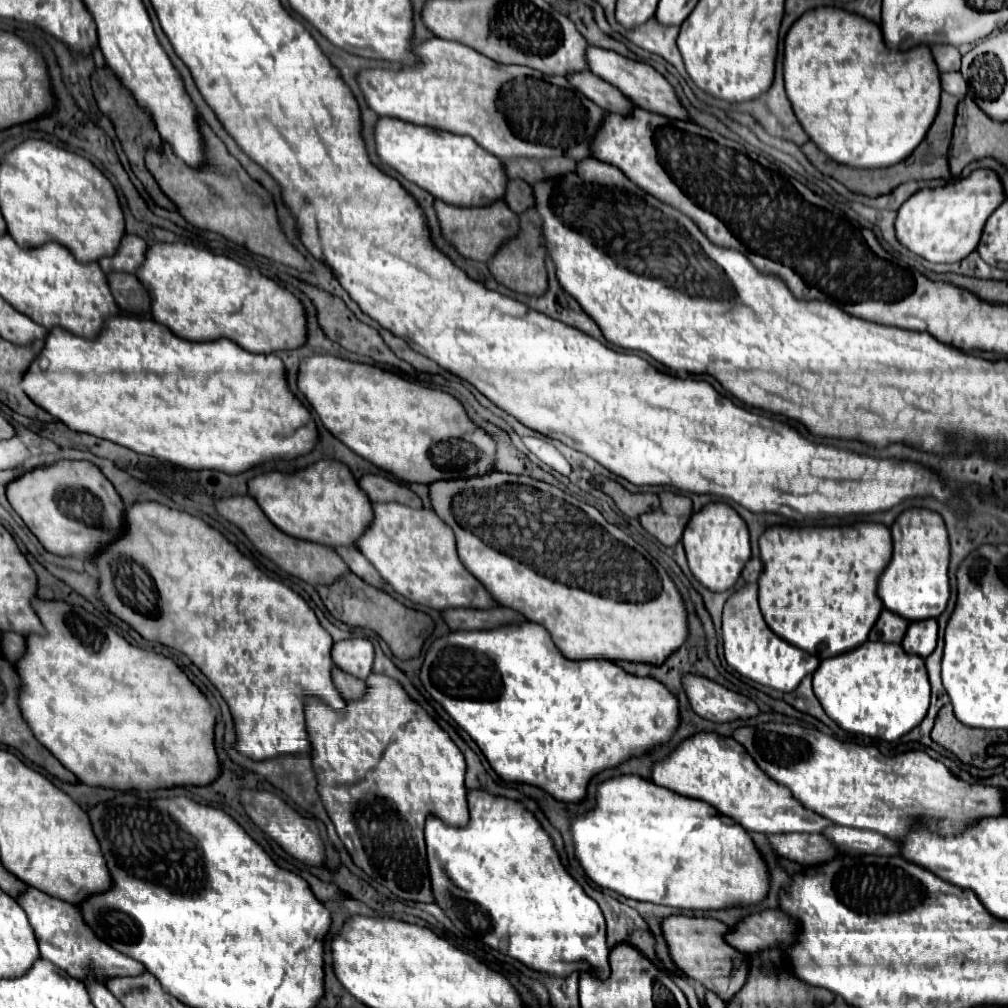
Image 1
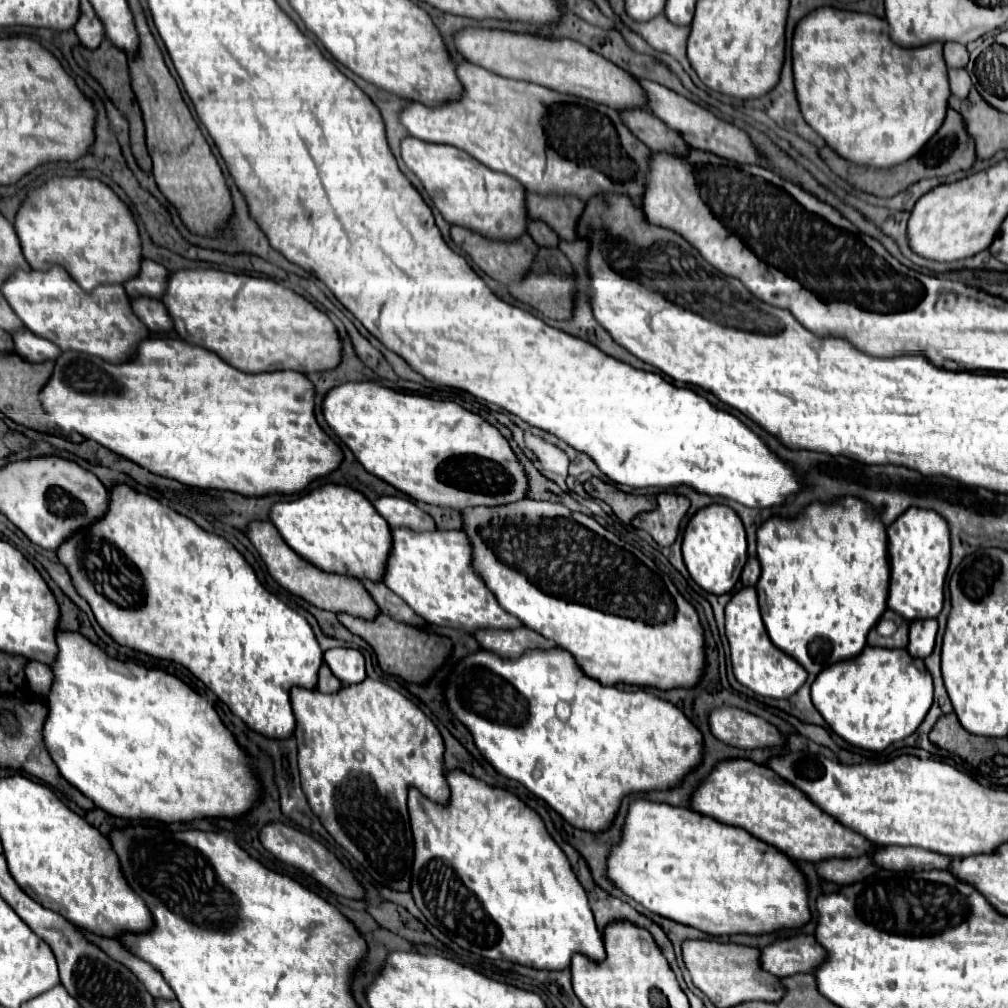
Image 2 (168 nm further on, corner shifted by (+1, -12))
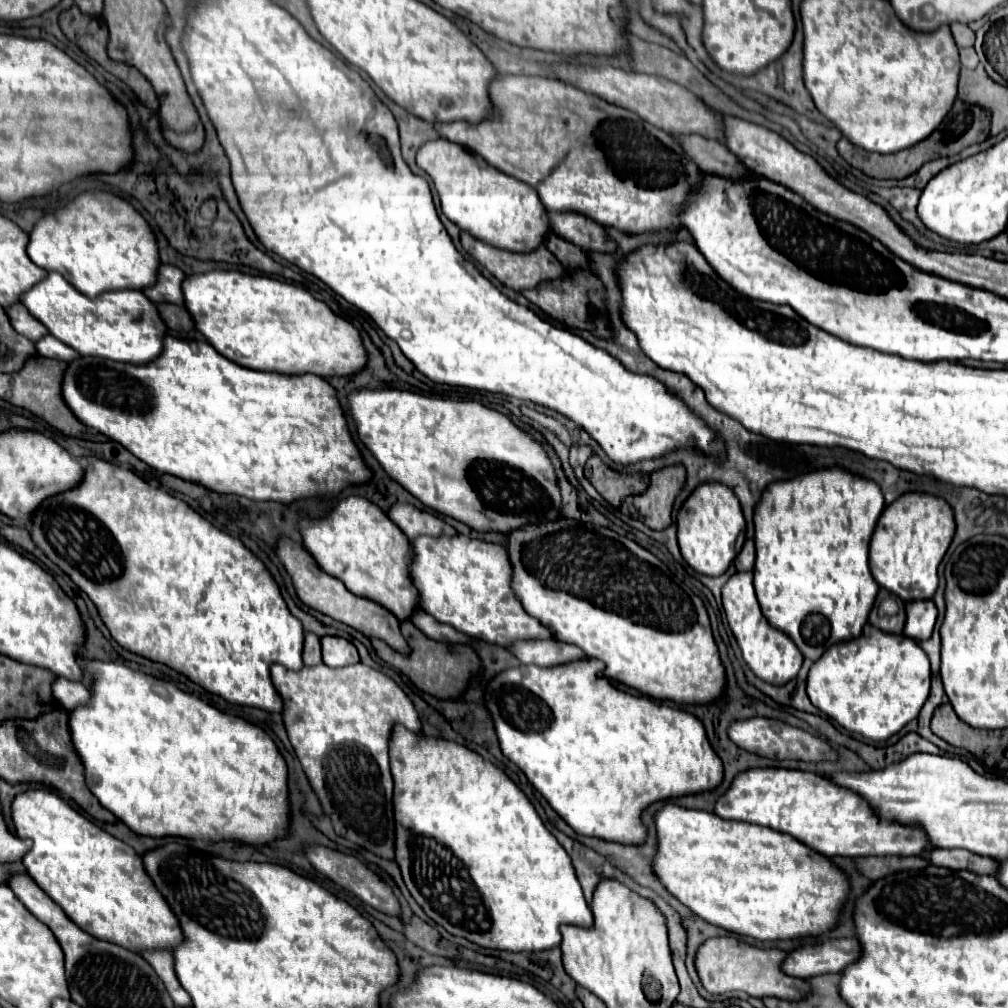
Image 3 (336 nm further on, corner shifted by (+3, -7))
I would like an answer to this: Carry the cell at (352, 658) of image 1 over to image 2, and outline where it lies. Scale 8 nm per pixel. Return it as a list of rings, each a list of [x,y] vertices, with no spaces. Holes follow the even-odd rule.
[[[330,649],[324,653],[324,661],[344,685],[362,683],[366,679],[364,655],[358,649]]]

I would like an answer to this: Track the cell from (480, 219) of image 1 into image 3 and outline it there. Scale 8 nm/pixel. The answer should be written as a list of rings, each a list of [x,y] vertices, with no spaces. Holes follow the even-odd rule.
[[[462,232],[462,246],[464,250],[476,258],[494,278],[498,278],[504,286],[516,290],[516,292],[522,292],[522,290],[530,290],[530,288],[536,288],[540,282],[546,282],[546,280],[556,280],[556,278],[564,278],[566,276],[566,270],[564,266],[556,260],[556,256],[546,248],[546,246],[540,246],[536,252],[530,252],[530,254],[514,254],[514,252],[506,252],[506,250],[498,250],[498,248],[492,248],[492,246],[486,246],[482,242],[478,242],[476,238],[472,238],[468,232]]]

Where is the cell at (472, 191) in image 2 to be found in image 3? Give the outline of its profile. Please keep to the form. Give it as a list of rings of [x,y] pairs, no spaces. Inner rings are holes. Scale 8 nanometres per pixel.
[[[438,138],[426,142],[418,150],[416,164],[434,180],[444,216],[460,230],[480,238],[480,242],[500,250],[526,254],[528,250],[542,246],[548,238],[548,210],[544,210],[538,192],[522,180],[492,168],[478,154],[460,144]]]

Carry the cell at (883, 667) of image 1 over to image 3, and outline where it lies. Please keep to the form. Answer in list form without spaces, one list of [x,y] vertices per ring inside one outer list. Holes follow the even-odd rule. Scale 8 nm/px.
[[[872,624],[864,626],[864,632],[858,638],[848,642],[838,642],[830,646],[818,662],[812,664],[808,672],[808,698],[824,714],[834,718],[842,728],[856,732],[868,740],[888,740],[904,724],[914,720],[922,710],[930,692],[930,662],[926,652],[916,644],[916,640],[904,634],[888,634]]]

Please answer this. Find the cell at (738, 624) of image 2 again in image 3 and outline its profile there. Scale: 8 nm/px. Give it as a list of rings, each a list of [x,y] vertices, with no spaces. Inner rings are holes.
[[[736,572],[734,576],[730,576],[730,580],[722,586],[722,604],[724,604],[726,616],[728,616],[728,624],[740,644],[742,656],[744,656],[746,664],[750,666],[750,670],[758,678],[762,678],[764,682],[770,682],[770,684],[786,684],[792,678],[796,678],[804,656],[800,654],[800,650],[792,642],[792,638],[788,638],[788,634],[770,626],[770,622],[764,618],[764,614],[758,606],[756,594],[754,594],[752,572]]]

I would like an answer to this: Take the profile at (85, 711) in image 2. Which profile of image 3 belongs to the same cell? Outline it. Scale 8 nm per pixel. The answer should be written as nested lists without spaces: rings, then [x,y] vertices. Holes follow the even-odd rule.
[[[80,660],[80,662],[84,666],[84,670],[88,670],[94,676],[92,700],[86,706],[78,706],[70,712],[70,732],[72,732],[74,748],[86,768],[86,784],[104,808],[108,808],[114,816],[118,816],[136,834],[152,836],[152,838],[180,836],[180,838],[204,840],[204,842],[224,842],[226,840],[226,842],[238,842],[238,844],[270,844],[274,838],[280,838],[286,834],[286,830],[290,826],[290,822],[286,818],[286,816],[290,816],[288,766],[286,766],[286,760],[282,758],[282,754],[278,752],[276,744],[272,742],[272,738],[260,726],[254,726],[244,718],[224,714],[224,712],[216,710],[214,706],[206,704],[204,700],[178,690],[174,684],[164,682],[164,680],[156,680],[156,678],[146,676],[136,670],[130,670],[124,664],[88,662],[88,660]]]

